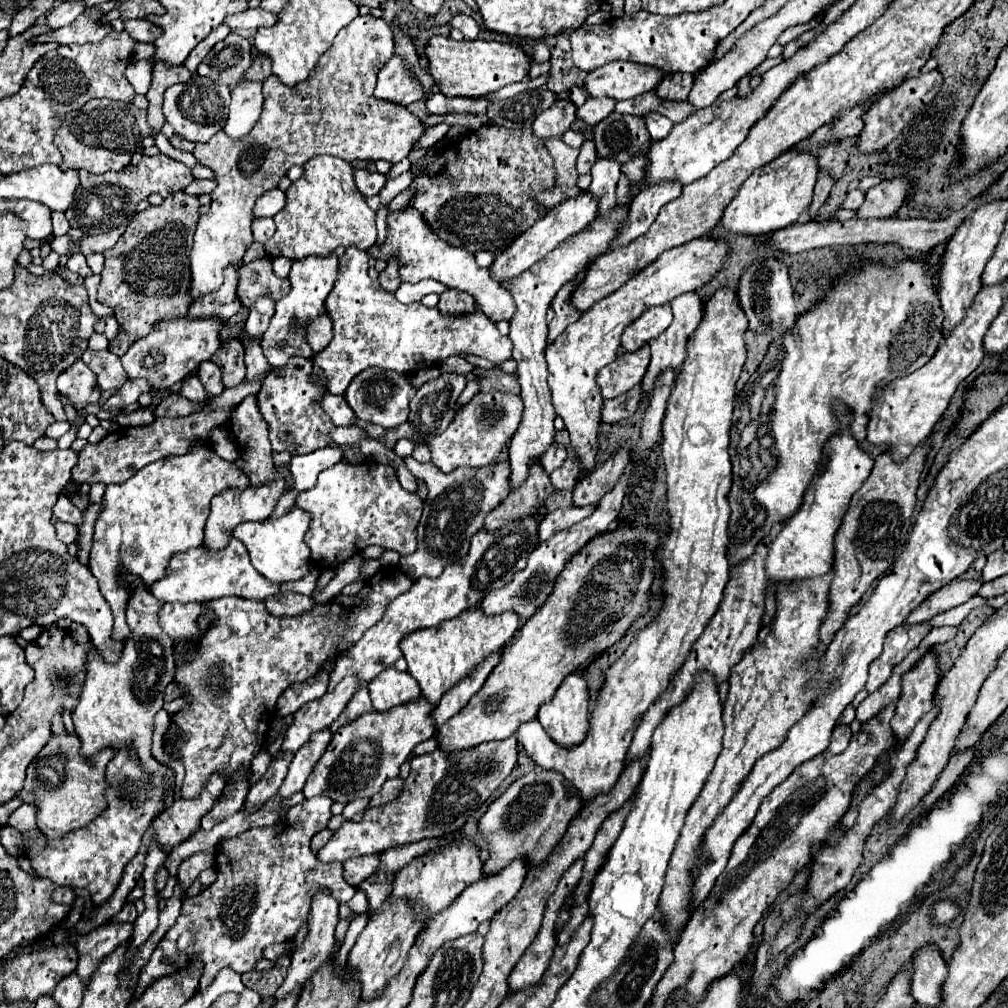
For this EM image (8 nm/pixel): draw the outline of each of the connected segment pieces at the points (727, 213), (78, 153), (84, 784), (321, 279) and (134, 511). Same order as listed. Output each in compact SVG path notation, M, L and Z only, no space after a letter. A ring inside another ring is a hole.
M786 150L772 162L758 168L724 210L722 224L734 234L770 234L798 222L800 214L812 204L812 190L818 176L818 158L810 152Z
M90 100L80 110L66 114L62 126L54 134L54 144L64 158L62 170L84 168L92 174L104 174L128 166L132 154L142 148L144 136L152 136L146 110L114 100Z
M64 732L62 736L50 736L46 746L30 762L24 788L18 794L22 802L38 806L38 830L46 838L58 838L64 836L68 830L78 830L86 826L90 820L94 820L94 816L98 816L106 808L104 770L112 758L114 750L104 748L92 764L80 754L78 736L68 732Z
M334 252L328 256L306 256L292 264L290 276L288 276L290 292L288 296L276 302L276 312L262 338L262 350L270 366L278 368L286 364L290 356L304 356L306 352L308 356L312 356L312 348L310 344L306 344L306 338L304 338L304 328L310 322L310 318L324 312L322 302L330 294L336 274L338 274L338 256Z
M190 446L184 456L166 456L150 462L126 482L106 486L104 508L94 524L90 572L96 576L100 592L112 608L114 640L130 636L124 616L130 588L120 584L120 572L138 574L146 586L160 580L174 554L202 546L210 500L226 488L248 488L248 476L234 462L222 460L206 446ZM118 564L124 564L120 572Z

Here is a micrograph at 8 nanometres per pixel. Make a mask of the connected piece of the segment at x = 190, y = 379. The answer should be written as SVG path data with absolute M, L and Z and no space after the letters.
M194 374L186 376L186 380L182 380L182 396L188 398L188 400L192 400L192 402L202 402L202 400L208 398L206 390L202 388L200 380Z

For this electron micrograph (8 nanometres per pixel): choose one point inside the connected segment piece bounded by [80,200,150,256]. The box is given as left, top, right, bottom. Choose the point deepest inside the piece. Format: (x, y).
(100, 242)

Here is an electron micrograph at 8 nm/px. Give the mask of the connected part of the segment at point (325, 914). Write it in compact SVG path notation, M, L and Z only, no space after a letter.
M328 890L318 892L318 896L314 896L314 900L310 902L310 914L308 914L308 934L304 938L304 942L300 946L294 948L292 952L292 964L288 968L288 976L282 984L282 988L274 994L274 1000L284 1000L292 990L302 988L302 984L328 960L330 950L334 948L334 930L338 924L338 902L332 898L332 894Z

